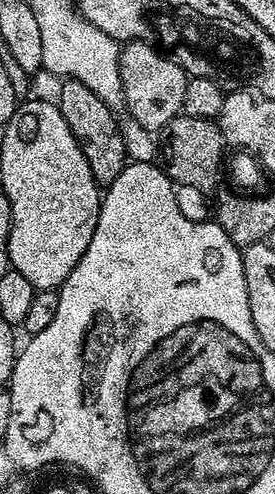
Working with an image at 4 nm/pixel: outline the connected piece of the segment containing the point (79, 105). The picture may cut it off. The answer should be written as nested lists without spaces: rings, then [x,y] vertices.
[[[66,78],[61,84],[62,89],[56,97],[60,114],[64,114],[64,122],[68,122],[68,130],[72,130],[84,158],[88,158],[88,170],[92,170],[92,178],[98,183],[99,189],[105,190],[112,182],[116,182],[116,178],[120,178],[128,163],[119,117],[114,117],[117,116],[115,109],[108,107],[104,98],[92,94],[92,90],[84,86],[84,82]]]

